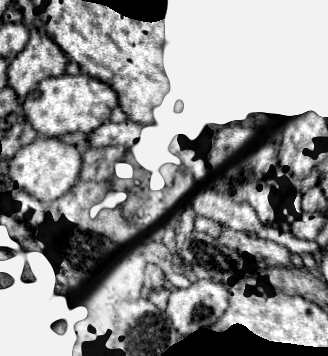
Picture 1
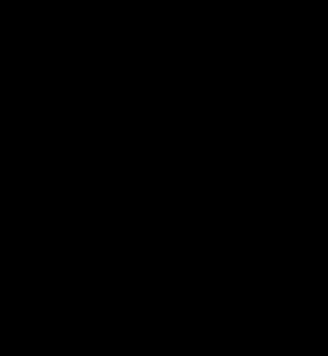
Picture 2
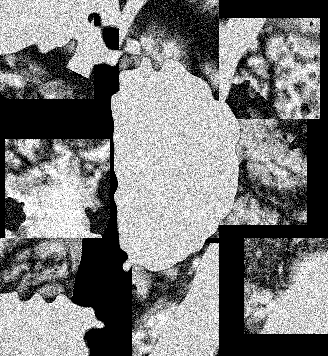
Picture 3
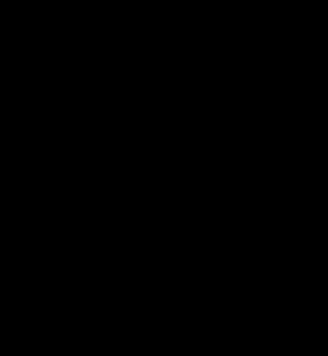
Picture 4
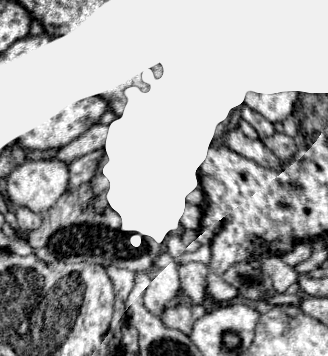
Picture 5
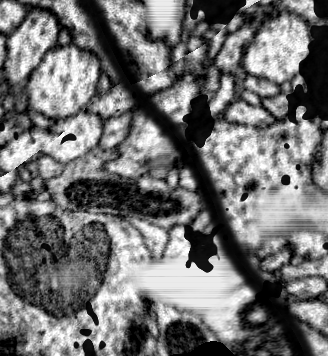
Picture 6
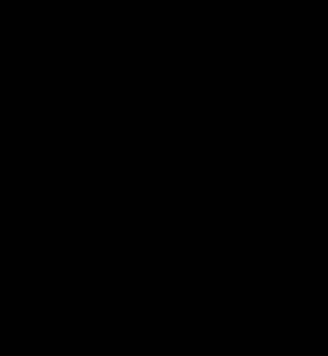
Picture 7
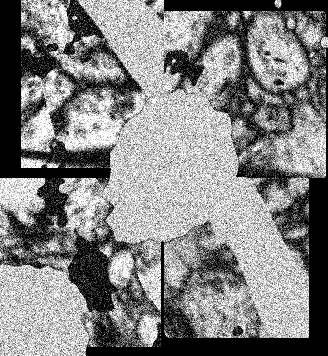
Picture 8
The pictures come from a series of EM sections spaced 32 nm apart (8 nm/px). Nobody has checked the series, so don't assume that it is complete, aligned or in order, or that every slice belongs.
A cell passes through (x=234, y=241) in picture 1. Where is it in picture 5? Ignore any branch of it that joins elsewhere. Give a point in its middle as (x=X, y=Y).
(x=323, y=287)

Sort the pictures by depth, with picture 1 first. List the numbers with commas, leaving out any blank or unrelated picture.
1, 5, 6, 3, 8

